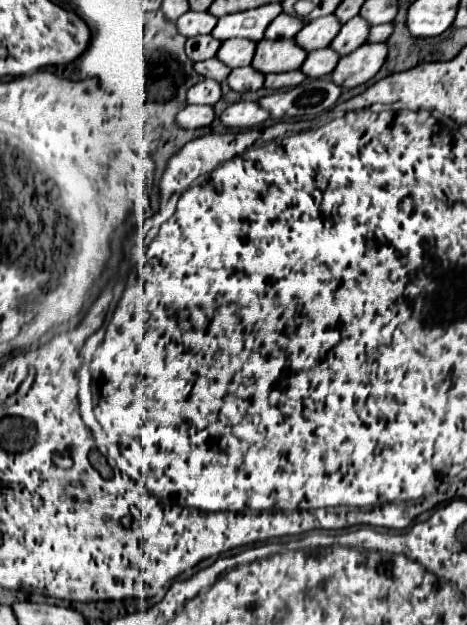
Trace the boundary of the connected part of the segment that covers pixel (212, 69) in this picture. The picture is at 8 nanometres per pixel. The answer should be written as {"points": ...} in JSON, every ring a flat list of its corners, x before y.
{"points":[[212,57,212,59,206,59,206,61,200,61,200,63,194,63,194,71,206,79,214,79,218,83,222,83,228,73,230,73,230,67,226,67,220,59]]}

